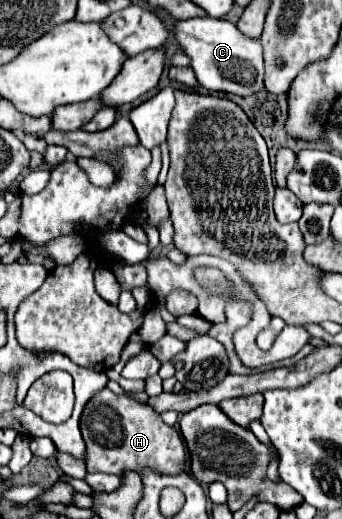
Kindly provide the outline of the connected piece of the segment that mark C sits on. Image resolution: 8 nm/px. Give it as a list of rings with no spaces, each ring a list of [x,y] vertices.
[[[200,17],[178,21],[176,39],[184,53],[192,59],[192,69],[198,83],[210,93],[232,93],[250,97],[264,91],[264,47],[260,39],[242,35],[242,31],[228,19]]]

